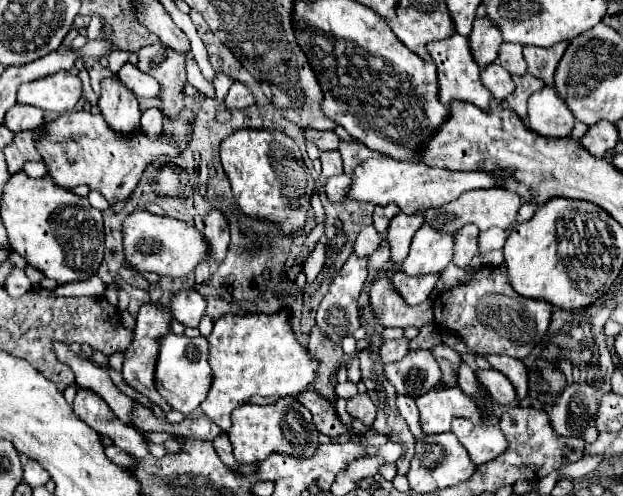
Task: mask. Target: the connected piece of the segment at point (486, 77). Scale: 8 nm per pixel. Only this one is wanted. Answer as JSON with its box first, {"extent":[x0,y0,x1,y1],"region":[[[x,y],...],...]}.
{"extent":[481,62,515,100],"region":[[[493,62],[481,70],[481,82],[493,94],[495,100],[503,100],[503,98],[507,98],[507,94],[511,94],[511,90],[515,90],[511,74],[497,62]]]}

